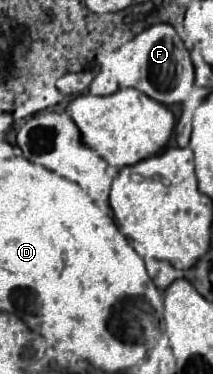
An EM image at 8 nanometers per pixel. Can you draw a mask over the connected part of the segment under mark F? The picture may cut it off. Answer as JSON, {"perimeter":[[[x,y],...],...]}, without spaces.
{"perimeter":[[[169,23],[151,25],[123,47],[115,49],[109,55],[109,69],[121,87],[133,87],[165,105],[183,103],[195,85],[195,65],[191,61],[189,49]]]}

